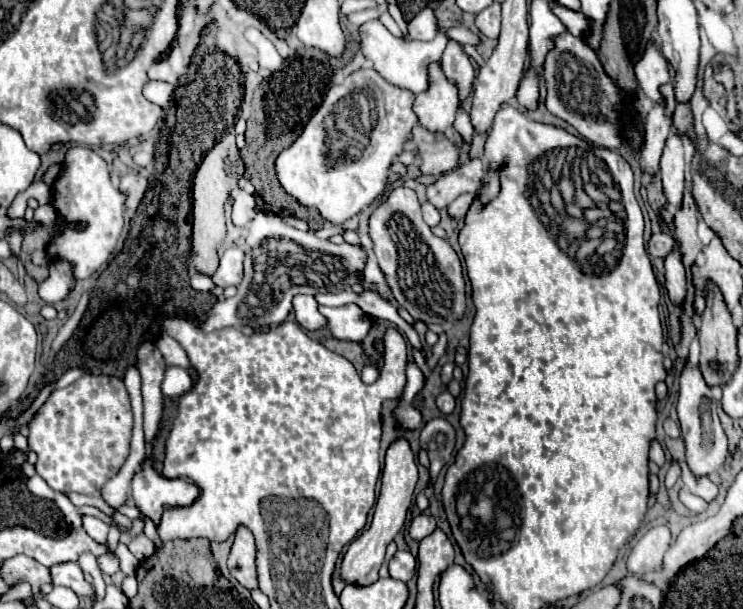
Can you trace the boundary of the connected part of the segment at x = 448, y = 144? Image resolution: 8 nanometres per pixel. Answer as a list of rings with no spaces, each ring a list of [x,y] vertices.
[[[419,125],[413,139],[419,139],[421,171],[425,175],[441,175],[459,167],[459,149],[445,133],[431,133]]]

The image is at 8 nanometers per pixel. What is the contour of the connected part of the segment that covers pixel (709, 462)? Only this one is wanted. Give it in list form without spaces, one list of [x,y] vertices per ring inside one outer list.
[[[687,363],[687,367],[681,373],[679,379],[679,403],[677,403],[677,415],[681,423],[681,435],[685,441],[685,457],[691,473],[695,477],[705,477],[713,471],[717,471],[727,457],[727,437],[717,417],[717,403],[713,399],[711,389],[703,381],[703,375],[699,367]]]

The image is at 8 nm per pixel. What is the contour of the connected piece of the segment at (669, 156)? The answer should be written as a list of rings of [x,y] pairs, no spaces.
[[[673,133],[667,139],[659,169],[661,169],[663,195],[667,203],[673,209],[681,209],[683,191],[685,191],[685,159],[683,159],[683,143],[679,133]]]

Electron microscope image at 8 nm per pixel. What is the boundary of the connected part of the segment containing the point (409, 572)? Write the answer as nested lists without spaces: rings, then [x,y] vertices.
[[[395,553],[393,559],[389,561],[389,573],[393,579],[409,581],[417,573],[417,557],[411,555],[409,559],[407,553]]]

